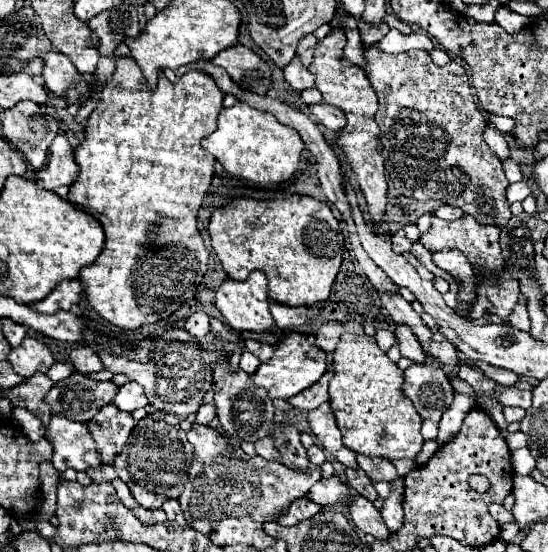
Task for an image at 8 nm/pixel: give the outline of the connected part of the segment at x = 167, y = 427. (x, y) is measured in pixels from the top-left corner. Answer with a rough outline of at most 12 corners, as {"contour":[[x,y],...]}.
{"contour":[[175,415],[137,421],[93,483],[127,483],[139,505],[179,497],[191,443]]}

